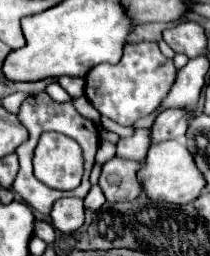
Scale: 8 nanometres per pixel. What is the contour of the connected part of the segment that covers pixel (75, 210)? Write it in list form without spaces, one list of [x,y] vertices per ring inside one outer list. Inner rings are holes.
[[[58,199],[50,211],[54,229],[62,233],[74,233],[84,223],[84,207],[80,199]]]

